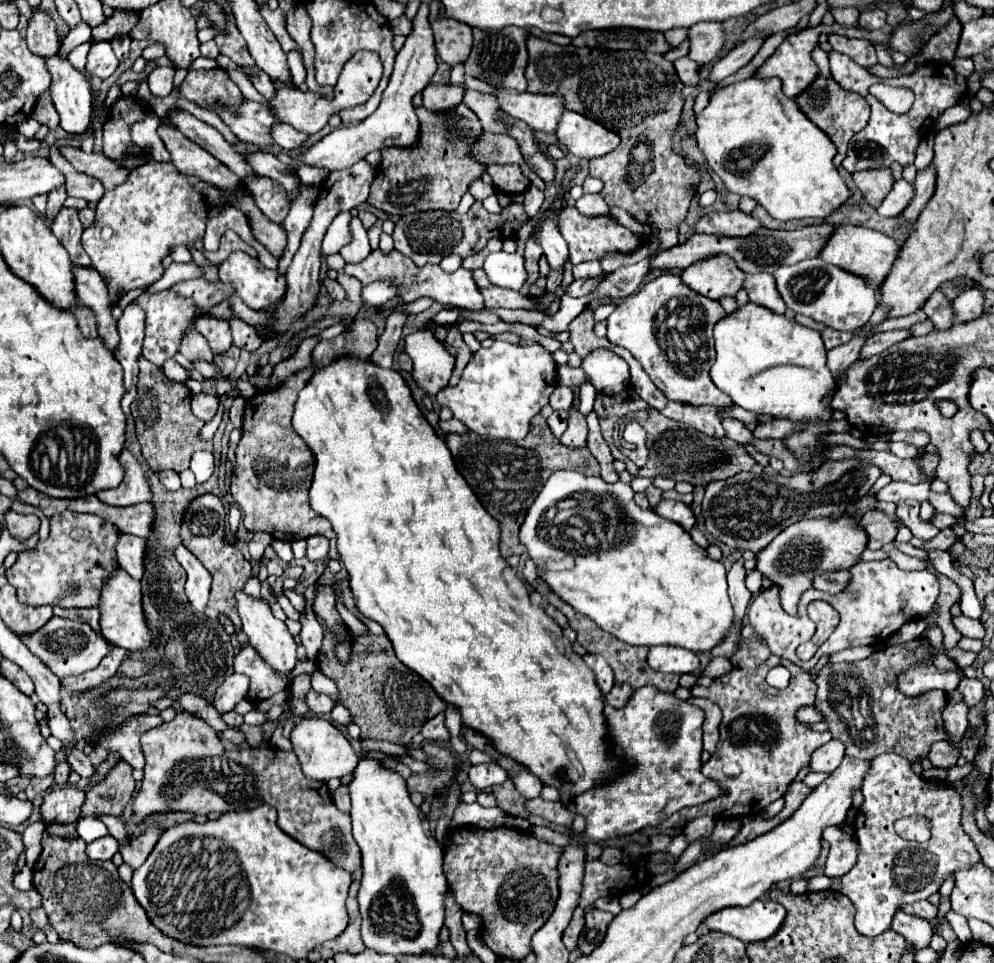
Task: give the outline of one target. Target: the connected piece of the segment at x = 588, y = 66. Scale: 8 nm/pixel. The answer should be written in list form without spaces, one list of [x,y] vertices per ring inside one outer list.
[[[536,36],[528,38],[528,92],[534,94],[560,94],[564,98],[564,108],[574,110],[582,116],[588,116],[608,130],[620,136],[620,144],[602,158],[590,160],[590,176],[604,182],[602,196],[608,206],[626,208],[638,222],[650,224],[656,228],[670,228],[680,224],[686,218],[692,194],[702,182],[702,172],[690,166],[672,146],[672,136],[682,120],[682,88],[684,84],[676,76],[674,64],[662,54],[628,50],[614,52],[604,48],[576,48],[576,46],[558,46]]]

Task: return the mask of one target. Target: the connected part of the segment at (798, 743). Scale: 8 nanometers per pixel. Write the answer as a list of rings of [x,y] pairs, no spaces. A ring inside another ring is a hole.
[[[740,638],[738,644],[738,651],[730,658],[732,670],[728,674],[716,678],[710,686],[692,688],[694,696],[708,698],[716,702],[722,710],[720,744],[712,754],[712,758],[702,766],[702,772],[714,778],[728,794],[702,806],[684,808],[668,816],[656,826],[656,830],[660,832],[666,832],[682,818],[698,818],[698,816],[738,818],[758,814],[774,800],[784,798],[796,774],[810,762],[812,752],[832,738],[830,732],[814,732],[804,728],[796,718],[798,708],[814,706],[816,702],[816,682],[812,680],[812,672],[802,670],[800,674],[792,676],[788,688],[776,690],[768,686],[764,678],[768,670],[780,666],[782,660],[774,656],[770,648],[758,638]],[[730,762],[736,762],[740,766],[740,774],[734,778],[724,774],[724,768]]]

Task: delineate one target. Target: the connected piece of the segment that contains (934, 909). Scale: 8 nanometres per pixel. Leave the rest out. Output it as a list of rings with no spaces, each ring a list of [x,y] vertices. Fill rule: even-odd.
[[[920,900],[916,904],[906,904],[902,910],[906,914],[914,914],[914,916],[920,916],[926,920],[932,920],[938,914],[938,906],[932,906],[928,900]]]

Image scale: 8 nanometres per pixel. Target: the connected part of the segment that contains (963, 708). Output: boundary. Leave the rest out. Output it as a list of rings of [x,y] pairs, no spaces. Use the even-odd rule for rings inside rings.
[[[948,698],[944,710],[942,710],[942,718],[944,718],[944,724],[948,728],[948,732],[954,736],[952,744],[958,746],[960,738],[964,736],[966,728],[968,728],[968,706],[964,700],[958,700],[954,702],[952,698]]]

